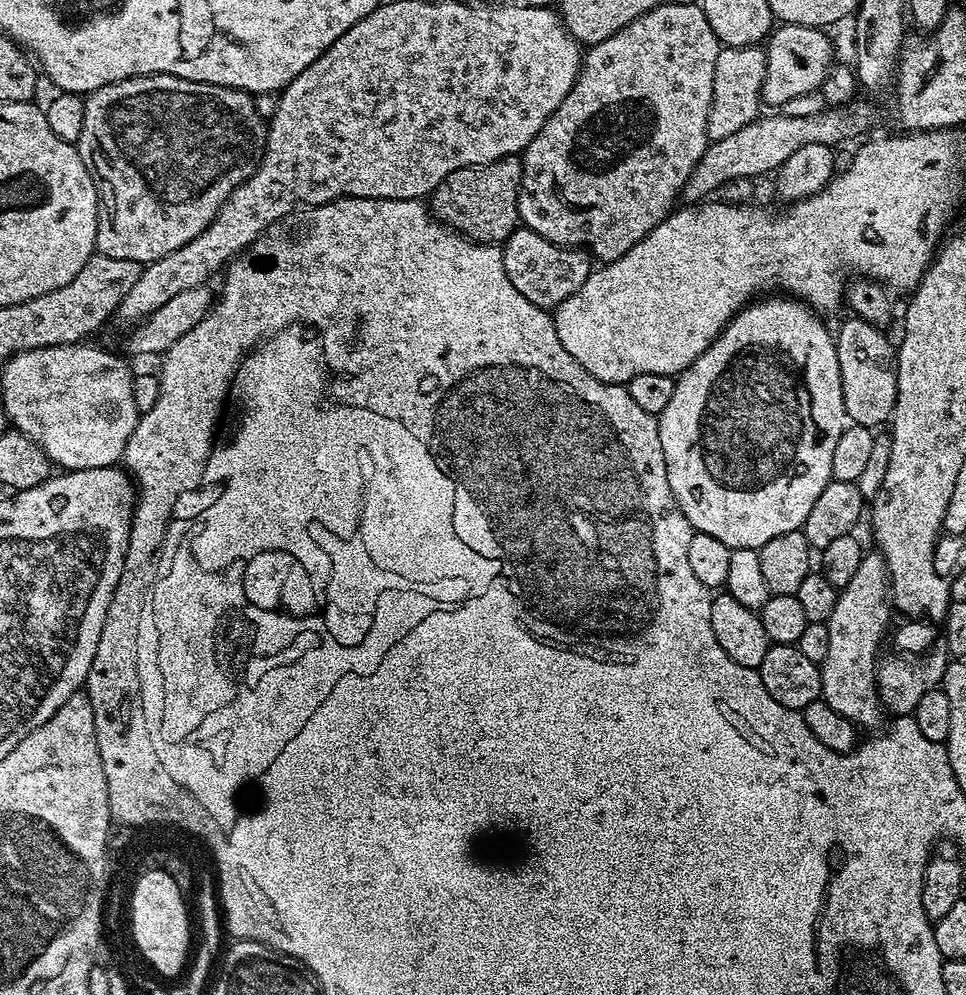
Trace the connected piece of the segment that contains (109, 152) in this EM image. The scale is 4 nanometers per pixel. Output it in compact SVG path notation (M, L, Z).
M163 74L119 80L110 86L102 86L87 93L84 96L84 117L78 147L82 162L88 167L88 172L96 182L96 198L100 202L100 213L96 223L96 252L110 258L126 258L143 266L154 263L158 258L178 250L178 246L186 246L186 242L198 238L198 234L202 234L202 230L206 230L206 226L214 222L218 210L222 210L226 198L230 198L233 190L252 177L264 156L264 145L268 143L268 124L265 117L264 120L260 117L261 109L258 104L256 109L256 104L252 100L255 100L253 93L243 92L237 88L214 86L206 82L190 82L186 78Z

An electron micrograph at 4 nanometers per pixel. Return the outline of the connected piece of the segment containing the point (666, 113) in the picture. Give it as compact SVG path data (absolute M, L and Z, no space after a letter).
M662 2L654 10L642 14L642 18L634 18L630 26L622 26L618 34L591 45L583 53L580 73L576 76L570 94L562 98L562 106L558 106L558 110L550 114L546 126L542 126L542 130L538 130L538 134L534 134L532 141L524 147L524 178L518 198L518 210L523 227L542 234L542 238L561 244L564 248L583 248L600 262L622 258L626 250L642 242L642 238L646 238L646 234L657 228L677 207L694 166L698 166L702 154L708 148L708 115L714 94L714 62L718 62L721 47L720 39L714 34L703 7L696 2L690 5Z

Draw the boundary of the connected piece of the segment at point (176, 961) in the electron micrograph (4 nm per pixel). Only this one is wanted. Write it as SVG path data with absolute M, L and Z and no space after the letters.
M144 871L139 886L130 888L136 895L136 940L144 948L144 957L152 960L160 972L176 972L176 968L182 967L184 944L190 944L194 937L193 921L188 921L188 904L180 893L181 881L170 871Z

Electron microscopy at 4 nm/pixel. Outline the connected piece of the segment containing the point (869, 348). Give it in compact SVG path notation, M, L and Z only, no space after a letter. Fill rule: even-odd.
M848 318L835 333L836 353L838 354L838 370L842 374L842 402L846 406L849 421L867 428L879 429L880 423L887 421L896 405L896 357L897 349L888 341L883 327L871 324L859 318Z

